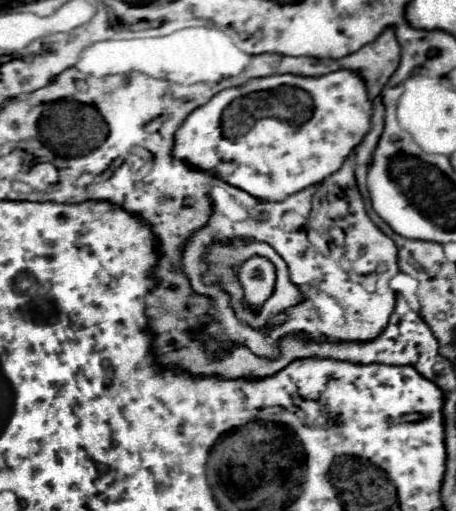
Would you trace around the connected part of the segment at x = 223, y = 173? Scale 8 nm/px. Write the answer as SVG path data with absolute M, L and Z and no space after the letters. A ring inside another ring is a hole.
M338 69L320 77L302 77L292 73L256 77L240 87L230 87L220 91L206 105L192 111L188 119L182 123L182 127L176 131L174 153L182 161L188 161L188 165L208 171L224 179L226 183L248 191L250 195L262 201L282 201L284 197L298 193L310 185L322 183L326 177L336 173L342 167L344 159L354 151L354 147L368 133L370 117L372 117L372 103L370 103L366 83L354 71ZM284 83L300 87L300 89L286 91L286 97L290 99L282 99L280 93L280 107L294 109L294 123L290 125L286 121L268 117L266 113L262 113L266 109L252 105L250 99L252 97L250 91L266 91ZM302 89L308 91L312 97L292 95L292 93L304 93ZM236 97L240 97L240 105L236 105L236 109L232 109L232 117L228 117L228 125L232 125L232 133L244 133L244 129L248 129L248 123L264 115L264 119L256 121L244 135L238 137L230 133L224 135L224 121L222 121L224 109ZM312 101L314 101L314 111L312 111Z

